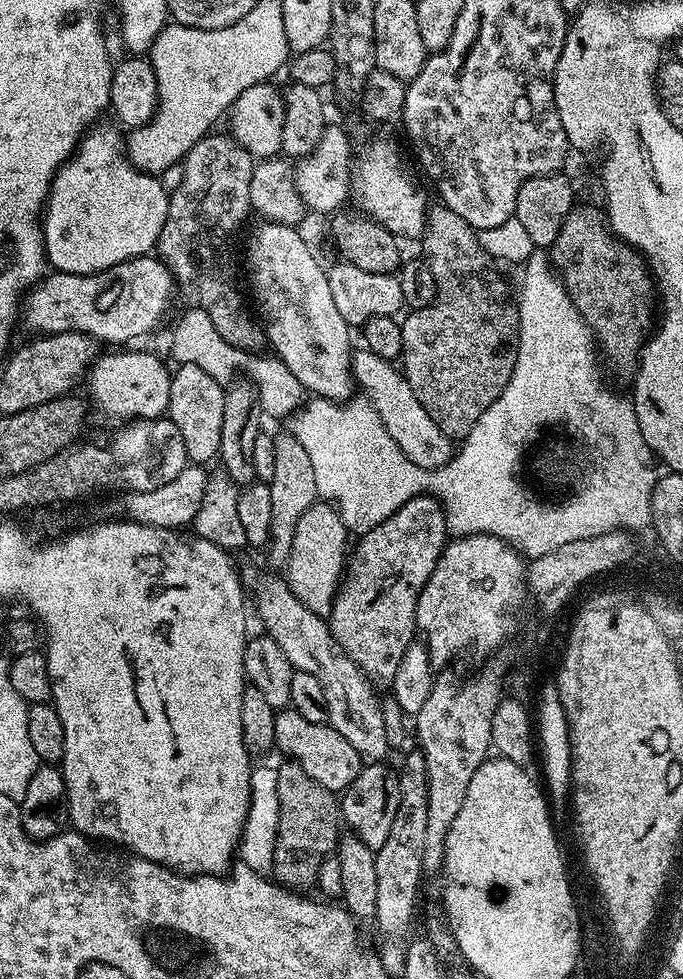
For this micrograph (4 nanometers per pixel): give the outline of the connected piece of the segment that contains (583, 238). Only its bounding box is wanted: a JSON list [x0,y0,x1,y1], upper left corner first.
[550,204,654,369]

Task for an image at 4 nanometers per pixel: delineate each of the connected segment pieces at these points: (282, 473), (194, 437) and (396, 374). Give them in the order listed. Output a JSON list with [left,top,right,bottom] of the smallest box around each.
[[267,434,318,566],[167,364,225,466],[351,350,454,470]]

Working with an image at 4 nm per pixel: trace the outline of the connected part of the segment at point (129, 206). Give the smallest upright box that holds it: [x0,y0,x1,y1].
[42,127,169,274]

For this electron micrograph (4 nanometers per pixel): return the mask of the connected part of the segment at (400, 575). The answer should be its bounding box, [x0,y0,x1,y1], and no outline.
[328,496,449,689]

